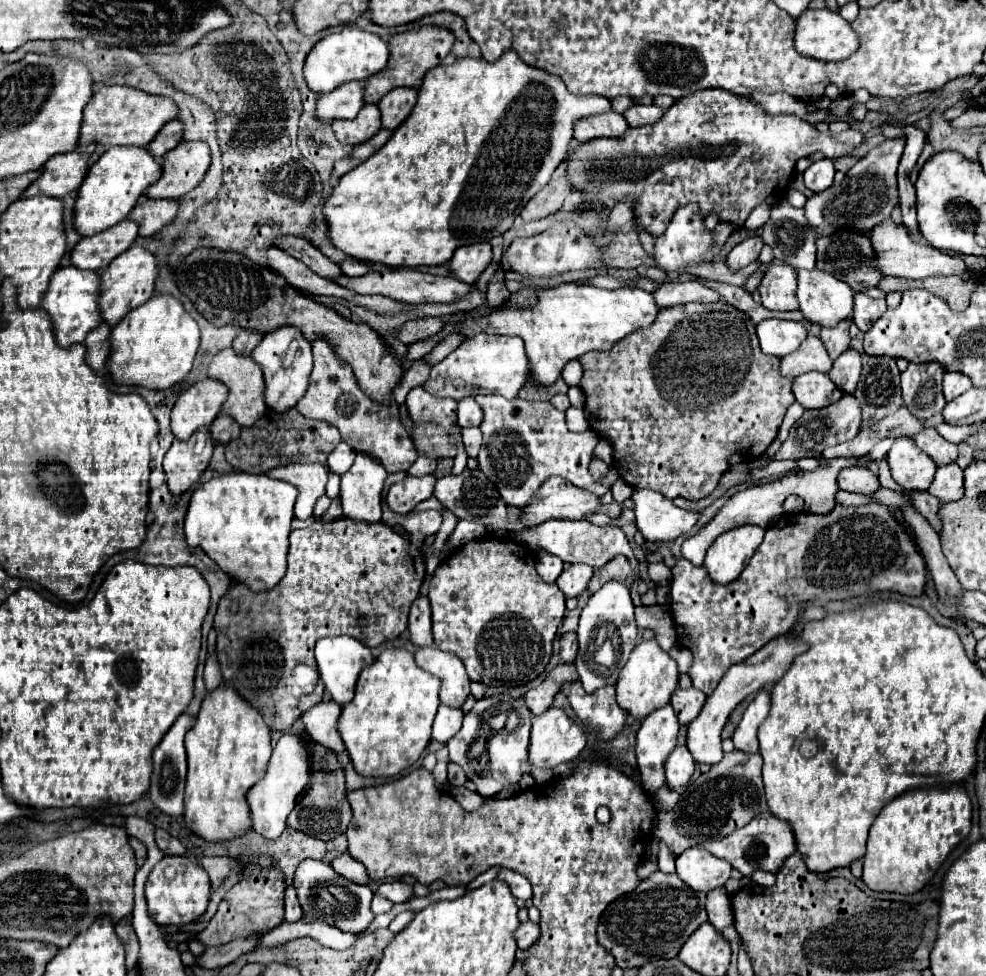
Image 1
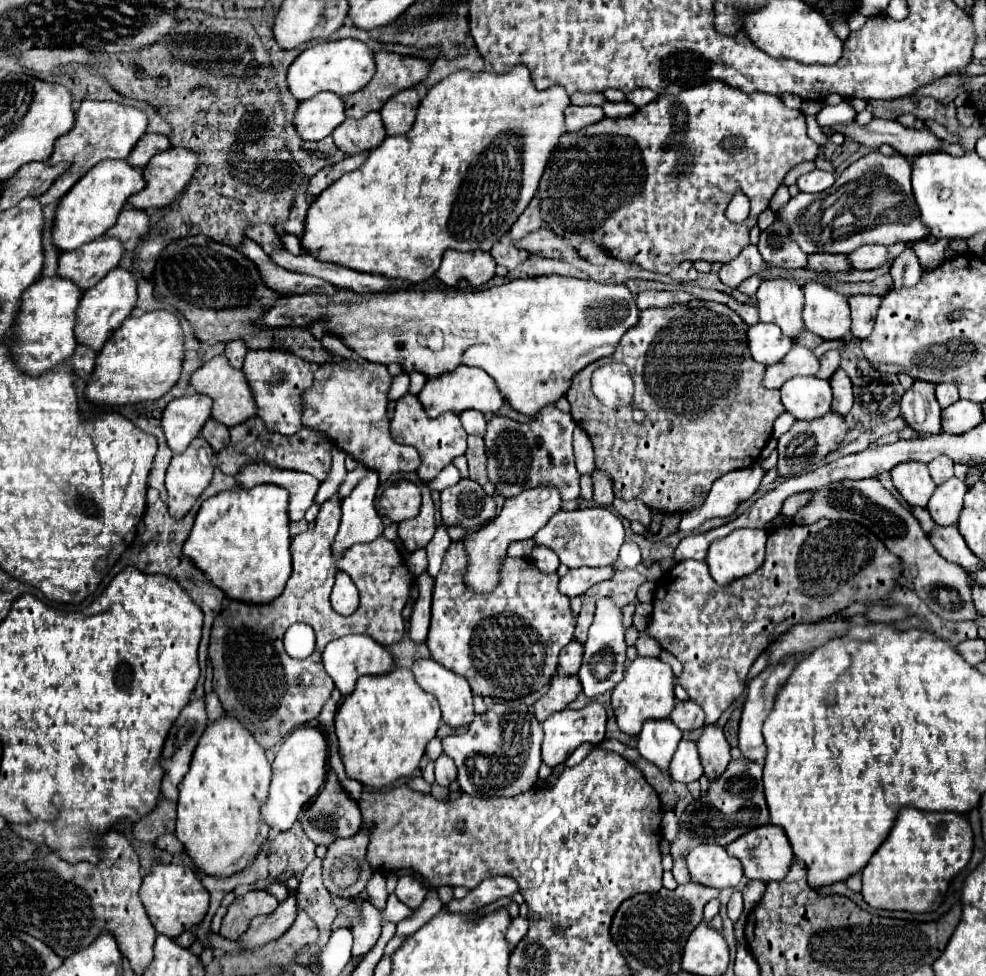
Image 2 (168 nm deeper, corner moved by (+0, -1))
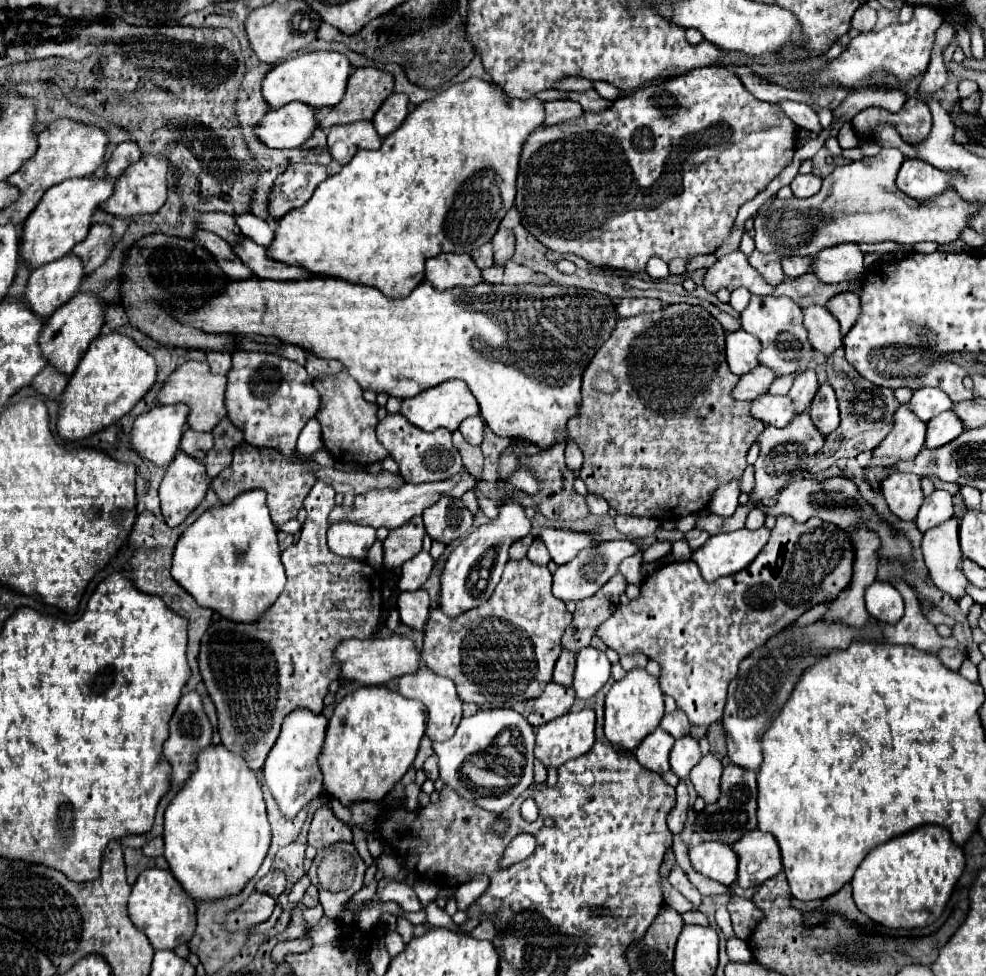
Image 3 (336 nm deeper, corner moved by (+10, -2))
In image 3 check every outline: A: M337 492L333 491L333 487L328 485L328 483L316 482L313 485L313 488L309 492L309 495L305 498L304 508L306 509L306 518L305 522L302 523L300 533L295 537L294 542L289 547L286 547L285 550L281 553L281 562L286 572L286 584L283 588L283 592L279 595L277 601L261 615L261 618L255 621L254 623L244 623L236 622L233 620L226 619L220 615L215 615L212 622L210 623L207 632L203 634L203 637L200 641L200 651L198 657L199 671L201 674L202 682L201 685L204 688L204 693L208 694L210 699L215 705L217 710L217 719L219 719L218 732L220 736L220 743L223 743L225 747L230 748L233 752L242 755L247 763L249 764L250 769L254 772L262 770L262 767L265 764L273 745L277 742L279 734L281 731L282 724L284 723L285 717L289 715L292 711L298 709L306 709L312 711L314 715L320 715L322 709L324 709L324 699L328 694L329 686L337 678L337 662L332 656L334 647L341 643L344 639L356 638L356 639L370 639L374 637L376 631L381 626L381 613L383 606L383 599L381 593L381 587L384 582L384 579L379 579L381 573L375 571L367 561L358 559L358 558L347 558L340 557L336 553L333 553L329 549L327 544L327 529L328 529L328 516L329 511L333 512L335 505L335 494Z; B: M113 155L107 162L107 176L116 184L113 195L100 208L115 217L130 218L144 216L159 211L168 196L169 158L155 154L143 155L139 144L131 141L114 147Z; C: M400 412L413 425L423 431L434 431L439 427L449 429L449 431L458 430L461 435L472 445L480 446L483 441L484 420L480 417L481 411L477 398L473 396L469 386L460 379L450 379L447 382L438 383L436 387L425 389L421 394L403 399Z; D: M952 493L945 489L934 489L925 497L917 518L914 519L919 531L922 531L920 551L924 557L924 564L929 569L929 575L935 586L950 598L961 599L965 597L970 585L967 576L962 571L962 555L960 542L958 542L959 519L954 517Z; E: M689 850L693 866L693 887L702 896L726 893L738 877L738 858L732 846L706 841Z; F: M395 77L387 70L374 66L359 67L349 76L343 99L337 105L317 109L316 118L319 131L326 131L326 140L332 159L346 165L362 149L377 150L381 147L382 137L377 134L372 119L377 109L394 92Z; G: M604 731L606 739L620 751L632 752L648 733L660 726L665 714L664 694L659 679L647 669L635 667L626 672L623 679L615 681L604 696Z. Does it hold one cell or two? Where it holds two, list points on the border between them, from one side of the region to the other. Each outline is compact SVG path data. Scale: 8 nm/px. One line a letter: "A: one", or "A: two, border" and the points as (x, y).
A: one
B: two, border (143, 155), (128, 167), (113, 181)
C: two, border (479, 416), (468, 416), (458, 426), (458, 429)
D: two, border (954, 517), (948, 518), (922, 532)
E: two, border (695, 871), (712, 879), (728, 887)
F: two, border (371, 121), (363, 119), (355, 122), (335, 124), (327, 131)
G: one

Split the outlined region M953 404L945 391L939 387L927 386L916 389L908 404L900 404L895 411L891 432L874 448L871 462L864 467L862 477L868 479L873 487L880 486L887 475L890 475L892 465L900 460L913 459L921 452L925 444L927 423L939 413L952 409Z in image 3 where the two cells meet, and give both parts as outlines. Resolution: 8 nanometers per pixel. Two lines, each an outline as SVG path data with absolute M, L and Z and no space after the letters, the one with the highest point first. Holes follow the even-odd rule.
M927 386L916 389L908 404L921 421L928 423L939 413L952 409L954 403L939 387Z
M900 404L894 414L891 432L881 440L879 446L874 448L871 462L864 467L862 477L868 479L873 487L880 486L887 475L890 475L892 465L900 460L913 459L921 452L925 444L926 432L927 423L917 417L916 412L913 412L909 404Z

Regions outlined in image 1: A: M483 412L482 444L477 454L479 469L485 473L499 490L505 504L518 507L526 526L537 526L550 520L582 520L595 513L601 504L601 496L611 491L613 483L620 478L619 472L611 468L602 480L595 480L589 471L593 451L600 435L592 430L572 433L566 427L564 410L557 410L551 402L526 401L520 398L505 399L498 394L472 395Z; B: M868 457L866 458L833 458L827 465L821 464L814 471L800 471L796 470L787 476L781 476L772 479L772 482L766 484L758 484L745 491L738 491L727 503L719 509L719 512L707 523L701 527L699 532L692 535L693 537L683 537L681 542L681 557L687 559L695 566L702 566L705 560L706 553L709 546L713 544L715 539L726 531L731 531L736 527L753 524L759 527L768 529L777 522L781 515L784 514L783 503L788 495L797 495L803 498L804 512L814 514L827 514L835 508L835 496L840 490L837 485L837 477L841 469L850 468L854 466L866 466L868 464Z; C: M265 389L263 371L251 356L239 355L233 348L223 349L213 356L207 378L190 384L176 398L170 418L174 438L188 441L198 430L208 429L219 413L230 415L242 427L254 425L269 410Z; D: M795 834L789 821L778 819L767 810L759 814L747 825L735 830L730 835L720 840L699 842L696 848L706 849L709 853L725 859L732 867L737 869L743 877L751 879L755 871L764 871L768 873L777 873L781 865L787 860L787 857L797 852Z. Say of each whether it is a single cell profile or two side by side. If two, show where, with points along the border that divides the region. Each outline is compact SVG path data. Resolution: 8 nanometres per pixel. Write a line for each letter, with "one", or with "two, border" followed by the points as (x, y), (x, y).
A: two, border (600, 496), (589, 489), (576, 486), (560, 475), (552, 475), (521, 510)
B: one
C: two, border (208, 376), (220, 380), (227, 387), (226, 399), (221, 408), (222, 412)
D: one

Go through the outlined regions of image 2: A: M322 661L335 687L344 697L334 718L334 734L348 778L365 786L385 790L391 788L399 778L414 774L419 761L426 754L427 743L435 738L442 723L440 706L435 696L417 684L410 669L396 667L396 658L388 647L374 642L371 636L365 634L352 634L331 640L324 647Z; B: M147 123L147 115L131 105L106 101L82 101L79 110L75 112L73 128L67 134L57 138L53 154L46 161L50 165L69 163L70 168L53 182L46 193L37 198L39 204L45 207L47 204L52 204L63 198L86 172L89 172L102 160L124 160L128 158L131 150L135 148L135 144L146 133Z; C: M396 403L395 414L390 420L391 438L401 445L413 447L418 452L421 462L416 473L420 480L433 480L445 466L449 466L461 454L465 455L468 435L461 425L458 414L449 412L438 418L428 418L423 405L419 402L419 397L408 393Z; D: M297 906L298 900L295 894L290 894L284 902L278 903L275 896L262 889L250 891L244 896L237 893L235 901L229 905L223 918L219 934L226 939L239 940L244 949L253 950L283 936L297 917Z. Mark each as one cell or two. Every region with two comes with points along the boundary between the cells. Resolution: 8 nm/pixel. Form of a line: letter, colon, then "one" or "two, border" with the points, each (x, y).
A: two, border (395, 667), (380, 675), (363, 675), (355, 683), (352, 692), (344, 697)
B: one
C: one
D: two, border (278, 903), (271, 913), (257, 915), (238, 939)

